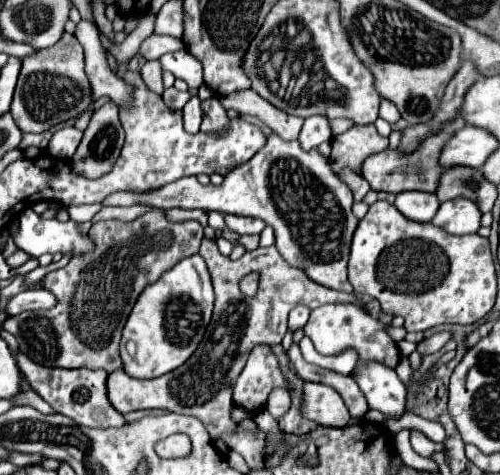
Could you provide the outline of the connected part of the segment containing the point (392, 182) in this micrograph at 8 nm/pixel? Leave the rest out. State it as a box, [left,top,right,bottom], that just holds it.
[360,116,466,194]

